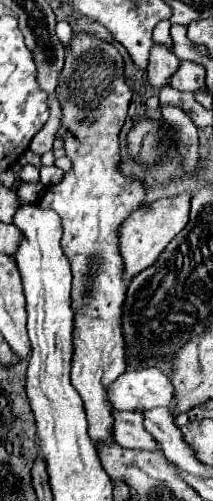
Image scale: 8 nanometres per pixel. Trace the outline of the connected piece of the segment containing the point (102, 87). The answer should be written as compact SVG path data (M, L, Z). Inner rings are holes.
M75 33L65 47L65 67L59 75L57 85L57 99L63 111L61 131L57 131L57 139L69 147L69 159L73 163L71 171L63 175L63 181L45 189L41 197L41 207L49 207L59 213L63 221L63 253L71 261L73 269L73 311L75 311L75 325L73 325L73 361L71 361L71 383L83 399L83 407L87 413L89 423L89 437L93 443L113 443L113 407L109 407L107 389L117 375L125 373L125 341L121 335L121 305L125 301L127 283L123 283L123 265L119 253L119 227L121 223L143 205L143 187L137 181L121 179L117 171L119 165L119 131L125 123L129 101L133 97L131 87L125 81L125 61L119 53L117 45L107 43L91 33ZM93 113L99 117L91 119ZM89 259L101 259L101 269L91 271Z

